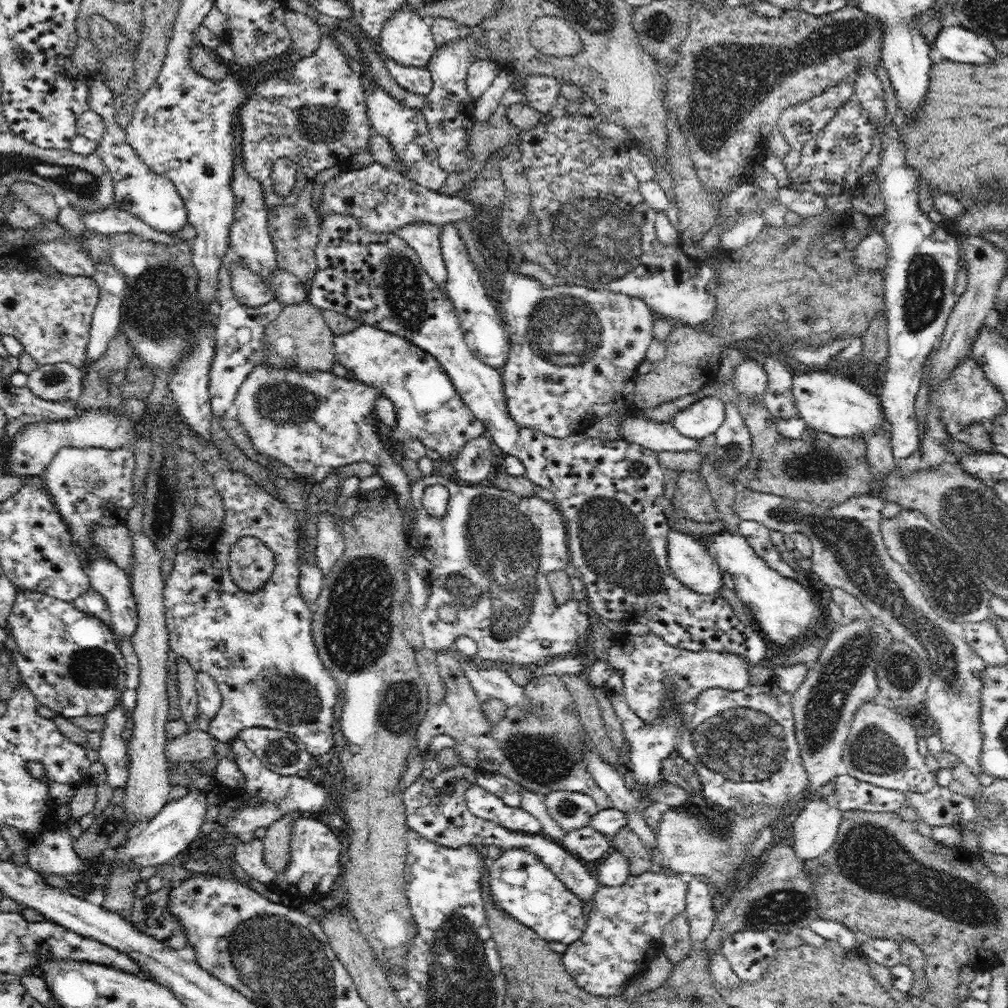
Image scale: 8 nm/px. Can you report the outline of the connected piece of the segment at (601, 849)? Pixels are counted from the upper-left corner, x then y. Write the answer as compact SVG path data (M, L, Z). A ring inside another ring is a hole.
M590 826L570 830L565 834L563 844L566 851L592 868L613 851L613 844L607 841L606 835Z

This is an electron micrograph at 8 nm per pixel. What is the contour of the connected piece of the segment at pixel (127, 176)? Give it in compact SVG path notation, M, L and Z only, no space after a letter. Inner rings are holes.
M95 76L93 79L86 80L86 83L90 89L90 109L101 116L105 126L104 134L97 142L95 150L113 178L116 207L138 216L142 222L149 224L157 231L172 235L173 232L180 230L188 223L187 210L180 193L168 177L148 168L148 165L144 164L144 161L127 141L125 128L116 122L113 111L114 94L106 82L100 76Z

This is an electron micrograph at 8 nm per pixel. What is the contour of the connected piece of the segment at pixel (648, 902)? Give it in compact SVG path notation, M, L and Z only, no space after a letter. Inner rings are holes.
M654 869L638 876L631 874L618 886L606 886L599 882L592 900L590 918L581 938L571 942L561 955L564 968L580 988L594 996L619 996L628 987L632 976L647 970L647 964L658 957L660 948L663 948L661 938L666 926L685 912L688 883L680 877L681 873L664 874Z

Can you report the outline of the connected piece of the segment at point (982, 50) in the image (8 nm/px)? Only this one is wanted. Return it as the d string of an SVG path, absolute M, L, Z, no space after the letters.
M960 25L943 26L938 31L932 49L936 60L948 58L954 62L982 64L996 58L996 50L990 40Z

